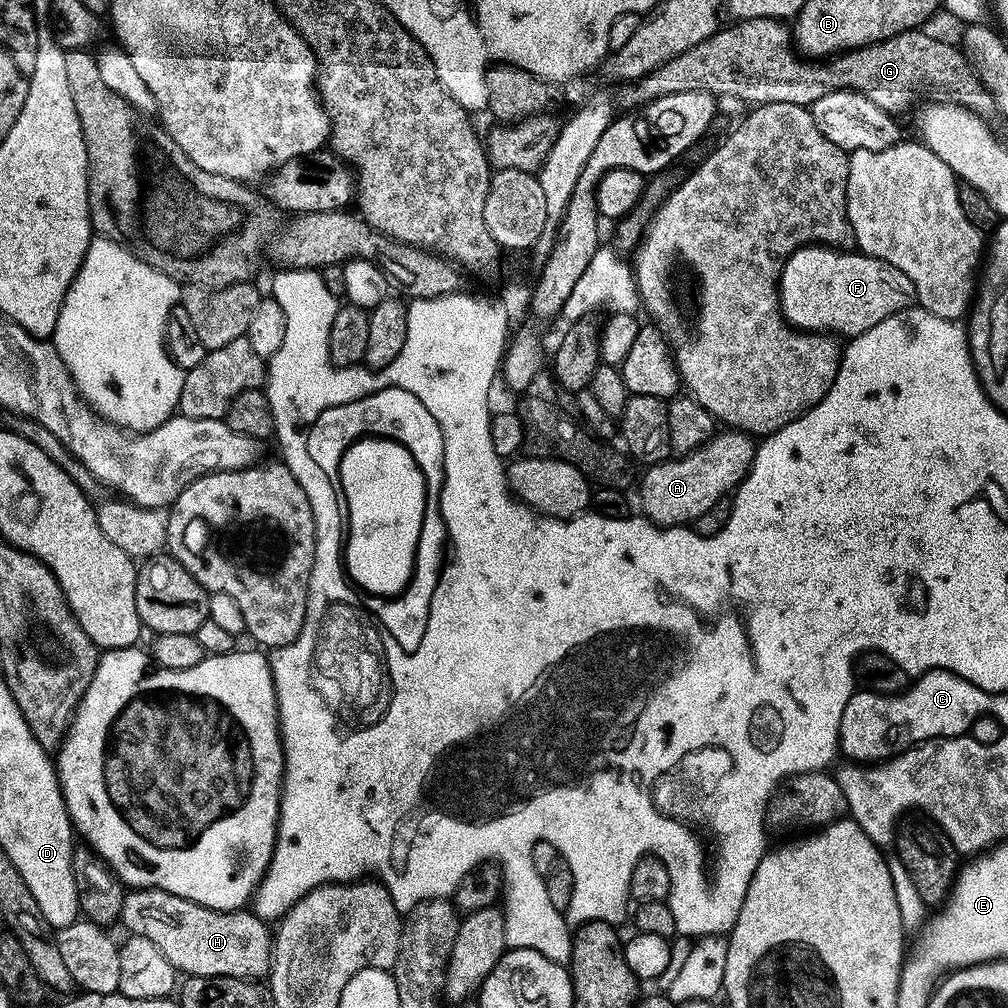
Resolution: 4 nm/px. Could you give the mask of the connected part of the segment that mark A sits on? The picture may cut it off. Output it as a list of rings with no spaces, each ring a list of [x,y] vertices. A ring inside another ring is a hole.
[[[720,430],[702,446],[684,456],[645,467],[648,469],[640,480],[640,508],[644,511],[641,513],[653,524],[661,526],[691,525],[700,515],[740,487],[752,469],[757,447],[757,441],[747,432]]]

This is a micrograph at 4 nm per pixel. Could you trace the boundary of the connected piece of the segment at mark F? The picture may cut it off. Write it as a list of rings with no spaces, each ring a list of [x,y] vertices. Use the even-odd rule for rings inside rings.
[[[805,246],[793,252],[788,260],[784,263],[784,268],[780,272],[780,311],[787,323],[791,327],[802,332],[823,332],[825,334],[835,334],[840,338],[851,338],[860,336],[866,330],[870,330],[870,326],[878,326],[878,322],[882,322],[886,318],[890,318],[894,314],[904,312],[907,308],[916,304],[916,287],[910,278],[906,278],[906,274],[902,274],[902,270],[898,270],[894,266],[890,266],[886,262],[882,262],[873,256],[865,256],[859,250],[837,250],[834,248],[826,248],[823,246]]]

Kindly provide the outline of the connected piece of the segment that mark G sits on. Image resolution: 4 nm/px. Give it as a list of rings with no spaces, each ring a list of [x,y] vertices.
[[[763,16],[753,20],[742,20],[729,23],[729,28],[721,27],[710,38],[698,42],[690,50],[686,50],[658,66],[653,72],[646,74],[633,83],[624,92],[624,100],[628,106],[643,106],[649,100],[657,100],[666,94],[676,94],[686,90],[710,92],[717,98],[733,96],[736,100],[745,100],[748,106],[769,104],[770,102],[794,102],[811,106],[818,98],[831,92],[857,92],[870,98],[874,106],[893,114],[900,111],[916,96],[916,88],[925,88],[928,92],[937,92],[937,97],[945,101],[961,104],[982,117],[993,111],[990,94],[982,86],[982,82],[972,71],[963,51],[944,40],[935,40],[927,36],[924,30],[899,32],[888,40],[878,44],[865,44],[863,48],[853,48],[831,58],[805,58],[799,55],[794,47],[794,36],[783,19]]]

